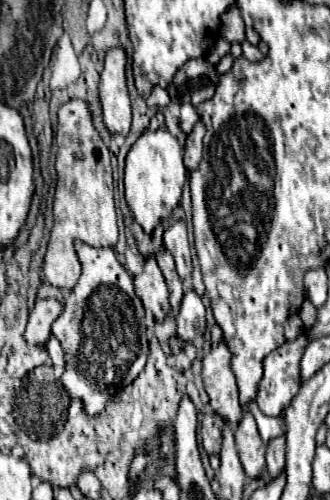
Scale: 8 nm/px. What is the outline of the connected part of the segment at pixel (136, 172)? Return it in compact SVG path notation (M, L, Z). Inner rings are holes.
M160 127L158 131L144 131L130 147L124 169L124 195L128 207L134 213L134 219L146 233L152 233L158 221L168 219L172 215L172 209L180 201L186 177L188 173L182 161L182 147L166 127Z

